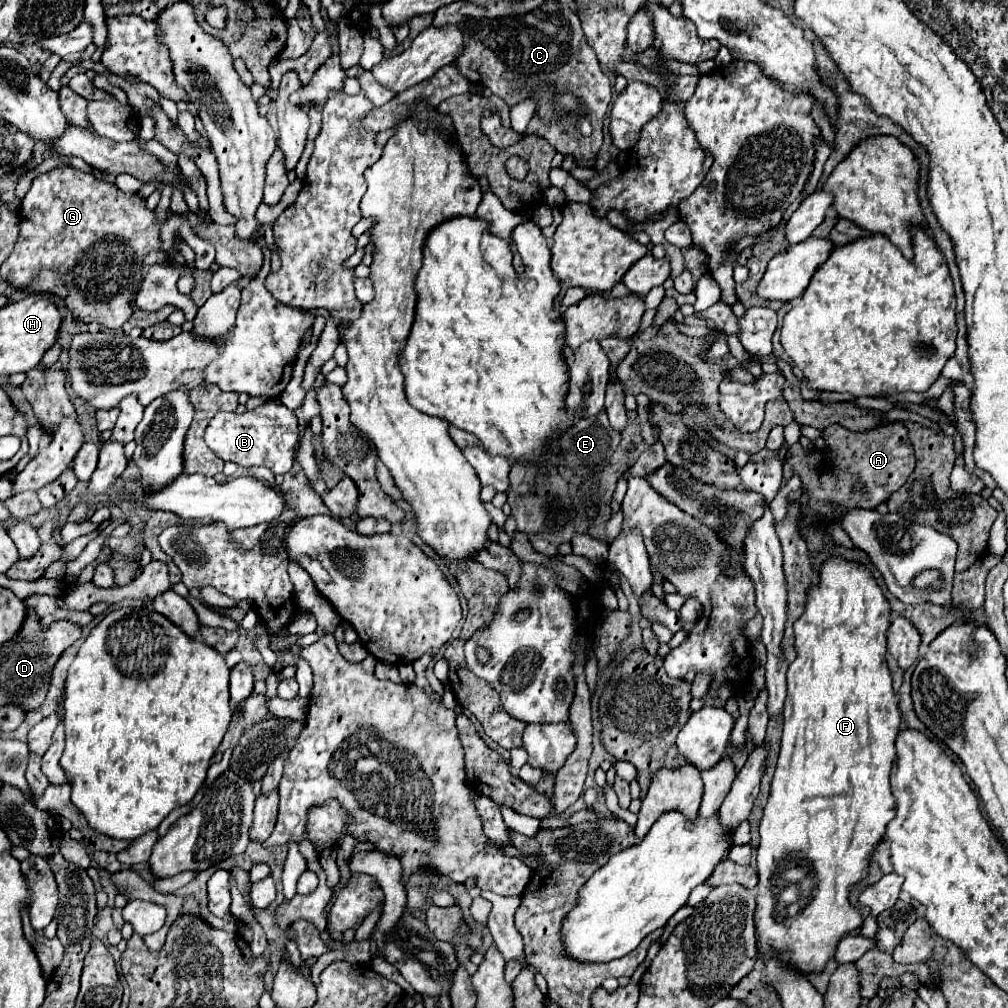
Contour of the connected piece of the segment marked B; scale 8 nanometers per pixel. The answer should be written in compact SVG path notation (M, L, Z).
M267 401L259 409L245 411L243 415L221 411L211 419L211 423L205 431L205 443L223 461L233 461L241 467L255 467L255 465L257 467L269 467L275 475L279 475L279 473L287 473L295 463L295 449L299 445L299 421L297 421L297 415L293 411L289 411L287 407L283 407L277 401Z

